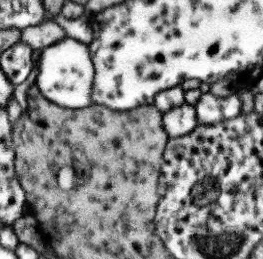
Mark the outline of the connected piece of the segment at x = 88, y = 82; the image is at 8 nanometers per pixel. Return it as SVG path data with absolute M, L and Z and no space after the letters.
M67 37L43 48L38 60L38 70L34 84L47 100L68 109L82 109L93 104L91 90L95 70L87 45Z

